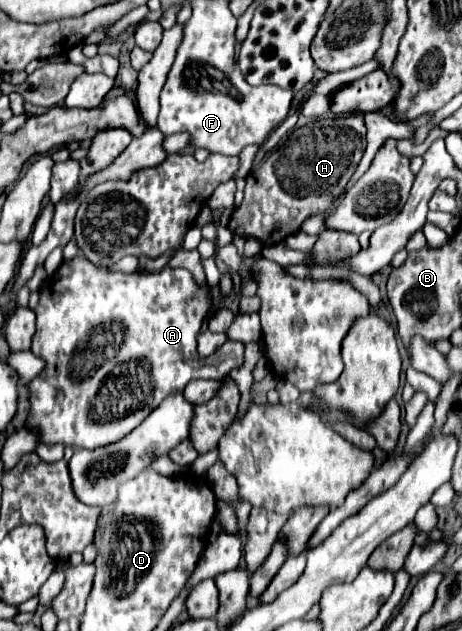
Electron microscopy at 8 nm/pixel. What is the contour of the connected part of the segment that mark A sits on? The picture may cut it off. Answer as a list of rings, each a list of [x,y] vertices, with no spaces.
[[[76,255],[74,259],[68,259],[60,265],[60,269],[50,275],[42,285],[40,285],[40,303],[36,307],[36,335],[32,341],[32,353],[36,357],[42,357],[46,361],[46,369],[30,383],[30,415],[28,415],[28,425],[40,429],[40,439],[42,443],[62,443],[62,445],[72,445],[72,447],[84,447],[84,449],[94,450],[122,439],[128,435],[128,431],[134,431],[170,393],[180,391],[190,379],[222,379],[226,377],[234,367],[240,367],[244,361],[244,343],[242,341],[226,341],[216,353],[210,357],[200,359],[197,353],[197,337],[202,323],[206,321],[212,305],[210,305],[210,289],[208,287],[198,287],[192,279],[192,275],[186,269],[172,269],[164,267],[160,273],[148,273],[148,275],[128,275],[122,271],[108,271],[108,269],[98,269],[84,259],[84,255]]]

